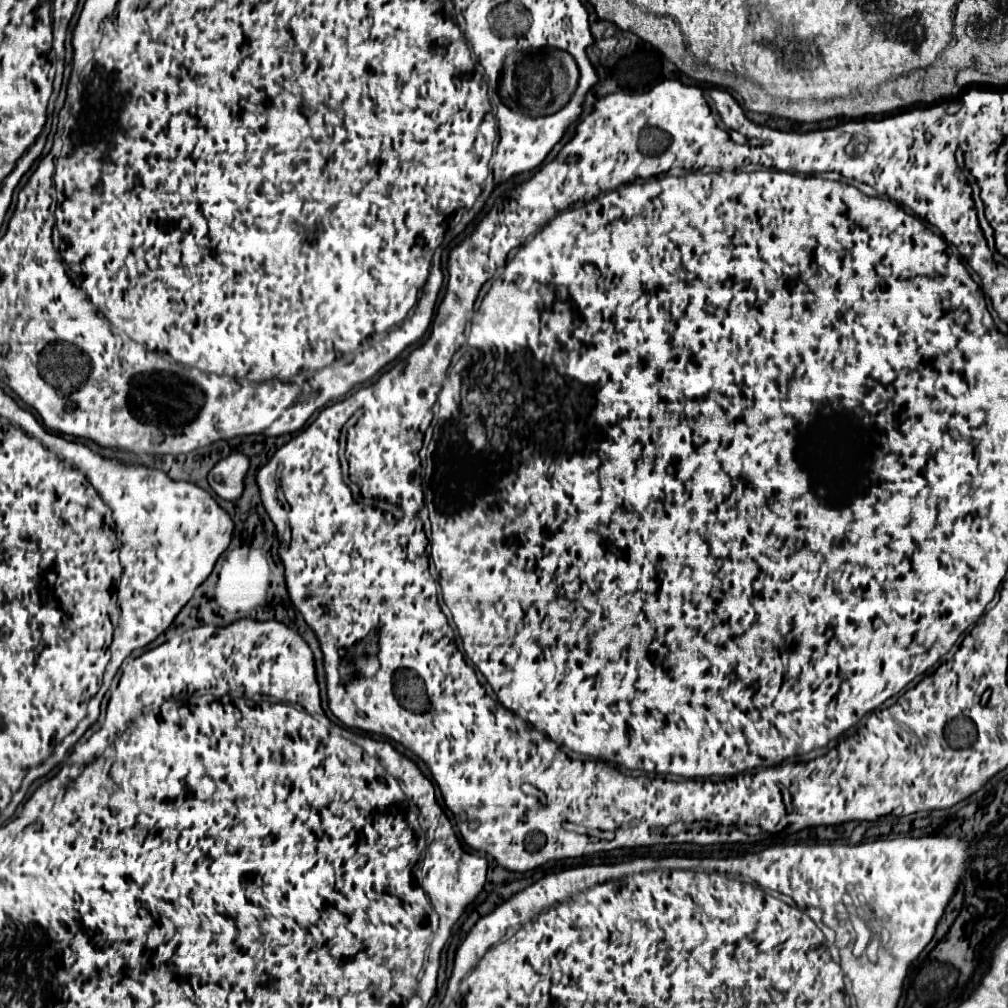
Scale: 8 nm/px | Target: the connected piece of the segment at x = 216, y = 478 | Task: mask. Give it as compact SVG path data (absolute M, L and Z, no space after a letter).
M240 452L230 454L212 468L212 472L208 474L208 482L220 498L238 500L244 492L244 478L248 474L248 468L250 468L248 456L242 456Z

